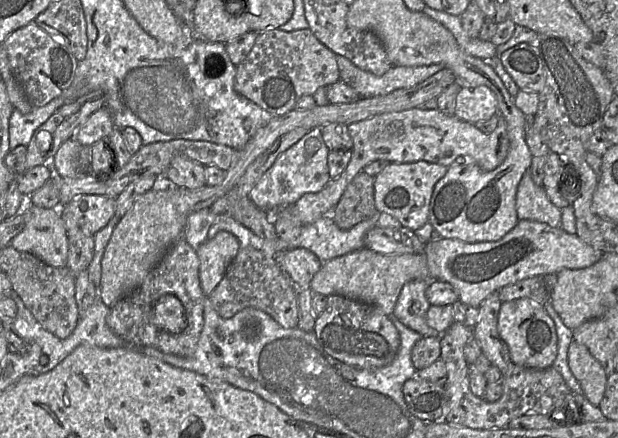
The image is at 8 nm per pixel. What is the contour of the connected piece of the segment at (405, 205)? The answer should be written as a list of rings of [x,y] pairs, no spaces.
[[[426,161],[413,163],[389,163],[374,177],[374,201],[379,213],[396,218],[412,231],[428,221],[429,204],[435,184],[447,172],[447,167]]]

